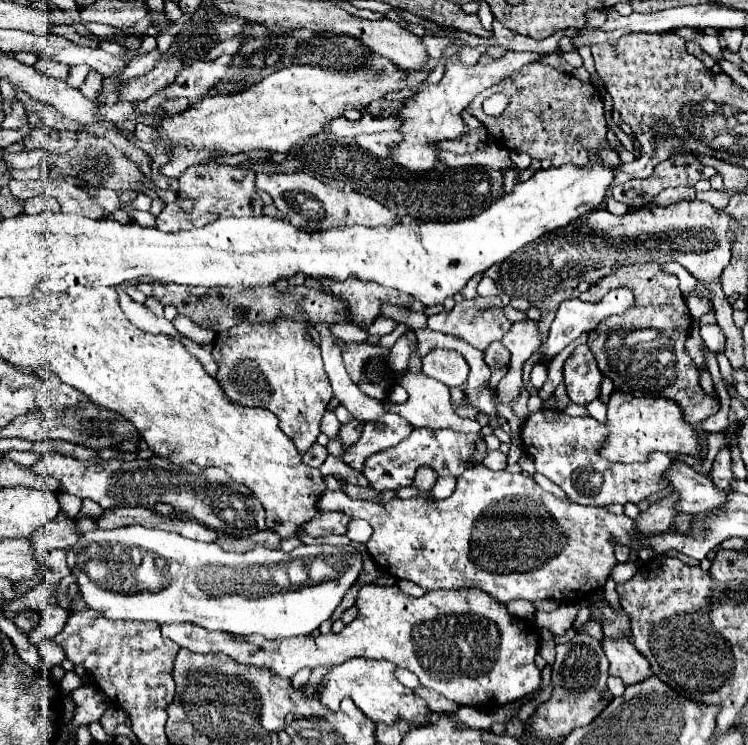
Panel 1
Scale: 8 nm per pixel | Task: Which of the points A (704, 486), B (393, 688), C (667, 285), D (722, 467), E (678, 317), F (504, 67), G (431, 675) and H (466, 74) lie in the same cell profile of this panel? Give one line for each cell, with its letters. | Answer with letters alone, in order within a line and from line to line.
A
B
C E
D
F H
G

